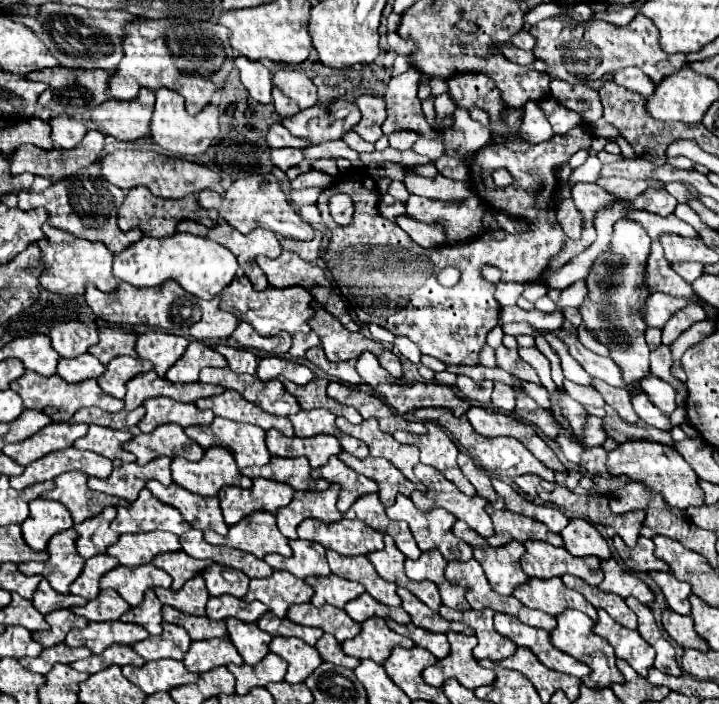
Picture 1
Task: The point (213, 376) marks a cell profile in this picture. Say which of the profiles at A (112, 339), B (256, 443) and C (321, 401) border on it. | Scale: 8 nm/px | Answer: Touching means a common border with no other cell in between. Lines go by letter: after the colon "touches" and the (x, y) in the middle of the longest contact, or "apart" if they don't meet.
A: apart
B: apart
C: touches (291, 394)

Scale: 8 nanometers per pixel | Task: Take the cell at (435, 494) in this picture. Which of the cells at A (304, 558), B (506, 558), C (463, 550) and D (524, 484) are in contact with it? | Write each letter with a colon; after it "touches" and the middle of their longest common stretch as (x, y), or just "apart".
A: apart
B: touches (471, 528)
C: touches (432, 507)
D: apart

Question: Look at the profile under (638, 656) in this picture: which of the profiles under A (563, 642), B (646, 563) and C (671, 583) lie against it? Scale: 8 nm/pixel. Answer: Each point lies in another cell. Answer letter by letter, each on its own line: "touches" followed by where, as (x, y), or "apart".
A: touches (604, 639)
B: apart
C: apart

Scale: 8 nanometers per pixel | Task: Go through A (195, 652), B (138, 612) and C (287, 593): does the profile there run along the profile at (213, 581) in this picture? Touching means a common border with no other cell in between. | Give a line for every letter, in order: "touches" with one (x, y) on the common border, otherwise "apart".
A: apart
B: apart
C: touches (248, 588)

